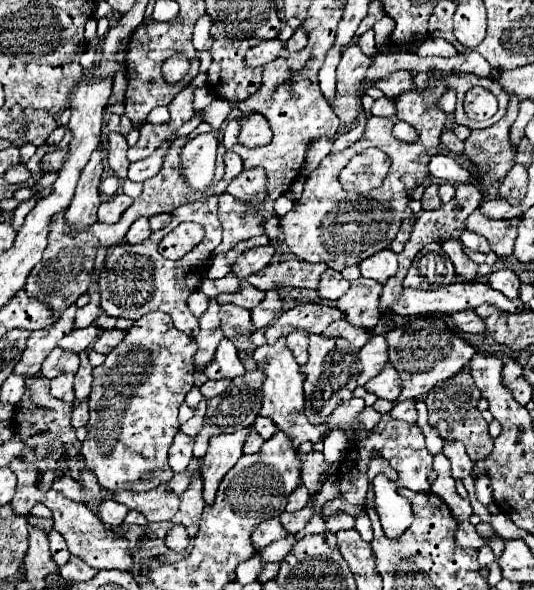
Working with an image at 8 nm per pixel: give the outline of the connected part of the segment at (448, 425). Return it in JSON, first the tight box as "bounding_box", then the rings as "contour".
{"bounding_box":[424,371,494,461],"contour":[[[460,371],[444,383],[432,387],[432,391],[428,391],[428,395],[424,397],[430,427],[436,429],[444,441],[462,441],[472,461],[484,459],[492,451],[494,443],[494,439],[488,435],[488,423],[482,419],[482,413],[478,409],[478,401],[480,389],[474,385],[474,379],[468,371]]]}

